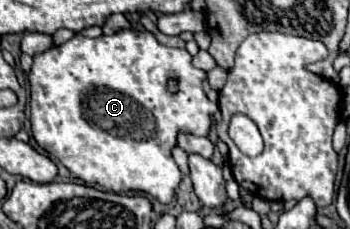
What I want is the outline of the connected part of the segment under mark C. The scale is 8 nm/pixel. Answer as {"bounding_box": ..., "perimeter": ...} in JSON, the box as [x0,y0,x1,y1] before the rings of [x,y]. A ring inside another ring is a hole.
{"bounding_box":[28,30,219,204],"perimeter":[[[122,30],[116,36],[100,36],[100,38],[86,38],[84,34],[78,32],[74,38],[70,38],[62,46],[50,48],[42,54],[36,54],[32,70],[28,74],[28,80],[30,80],[31,134],[42,150],[46,150],[50,156],[58,158],[76,178],[80,178],[84,184],[88,184],[92,188],[110,190],[110,192],[128,192],[128,190],[146,192],[154,198],[158,198],[164,204],[168,204],[174,198],[174,192],[176,192],[180,178],[182,178],[182,174],[180,174],[180,170],[178,170],[178,166],[176,166],[176,162],[170,154],[170,148],[176,144],[178,132],[190,132],[190,134],[196,134],[196,136],[206,136],[211,125],[211,117],[214,112],[219,110],[218,103],[210,101],[204,94],[206,72],[192,66],[192,56],[186,50],[162,46],[150,32],[138,32],[138,30]],[[170,80],[176,82],[176,92],[168,90]]]}

